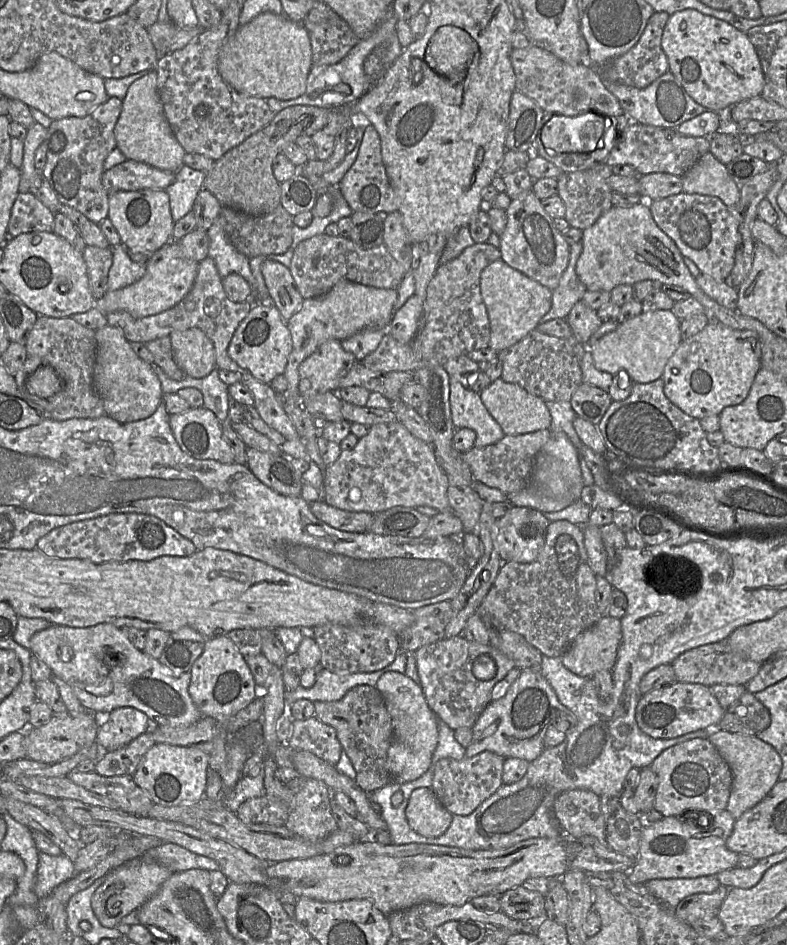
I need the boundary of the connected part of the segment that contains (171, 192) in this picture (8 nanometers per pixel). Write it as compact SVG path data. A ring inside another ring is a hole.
M183 164L175 173L175 181L165 190L170 198L174 222L193 210L198 193L204 188L206 173Z

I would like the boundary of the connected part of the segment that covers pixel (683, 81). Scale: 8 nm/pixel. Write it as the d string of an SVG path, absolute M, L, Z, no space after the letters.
M695 9L677 11L664 27L661 47L668 59L668 71L708 111L728 111L737 103L761 95L765 78L753 44L746 33L723 20Z

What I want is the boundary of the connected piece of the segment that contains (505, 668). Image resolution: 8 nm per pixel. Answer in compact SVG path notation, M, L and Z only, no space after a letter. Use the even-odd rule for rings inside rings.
M462 635L440 639L419 648L413 655L419 685L428 706L439 720L445 722L453 730L461 727L471 729L486 706L493 701L492 689L495 684L515 668L514 663L506 655L490 644L469 641ZM481 655L489 655L496 663L496 675L490 680L479 680L473 674L473 664Z

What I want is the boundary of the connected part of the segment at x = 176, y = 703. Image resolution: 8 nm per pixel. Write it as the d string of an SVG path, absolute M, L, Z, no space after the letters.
M101 623L86 628L52 624L32 635L29 649L48 665L53 675L61 678L71 687L85 708L98 715L105 716L121 707L133 707L148 716L152 727L185 727L203 717L188 691L191 673L185 672L174 676L173 672L158 659L137 649L122 629L111 623Z

